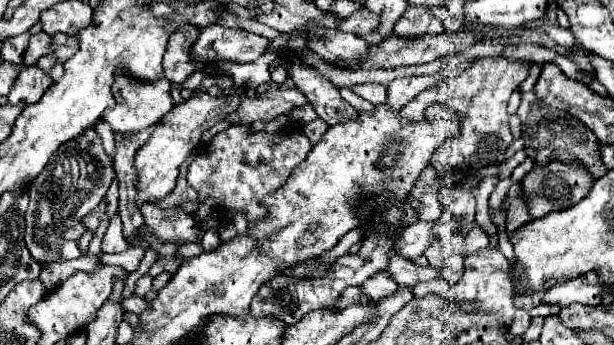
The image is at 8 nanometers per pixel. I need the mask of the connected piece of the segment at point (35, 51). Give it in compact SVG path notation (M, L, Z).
M36 33L36 35L30 37L30 45L28 45L26 53L24 53L24 65L32 65L32 63L36 63L40 57L44 57L44 55L48 55L48 53L52 53L52 51L54 51L54 47L52 47L50 35L46 35L46 33Z

